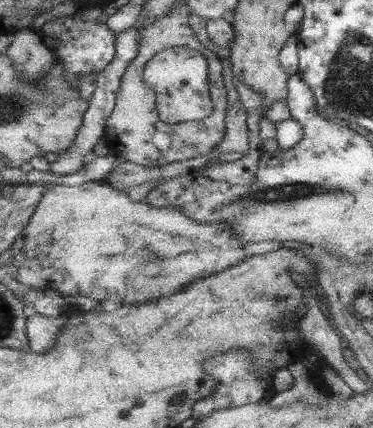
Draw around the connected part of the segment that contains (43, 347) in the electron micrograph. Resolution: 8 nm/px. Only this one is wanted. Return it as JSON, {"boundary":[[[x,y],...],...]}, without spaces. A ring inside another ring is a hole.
{"boundary":[[[29,312],[27,318],[27,336],[33,352],[42,354],[56,345],[60,327],[50,324],[53,318],[35,312]]]}

